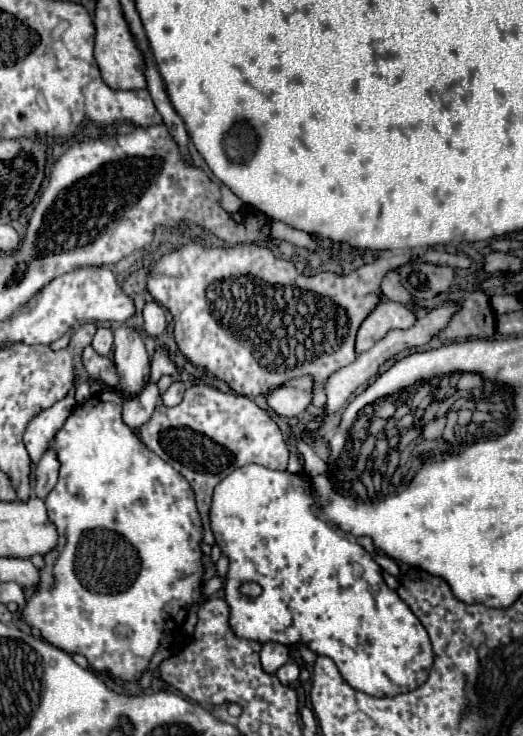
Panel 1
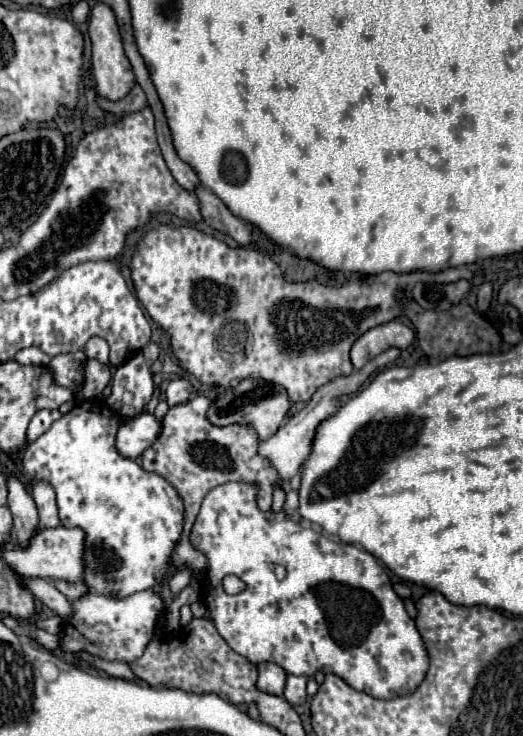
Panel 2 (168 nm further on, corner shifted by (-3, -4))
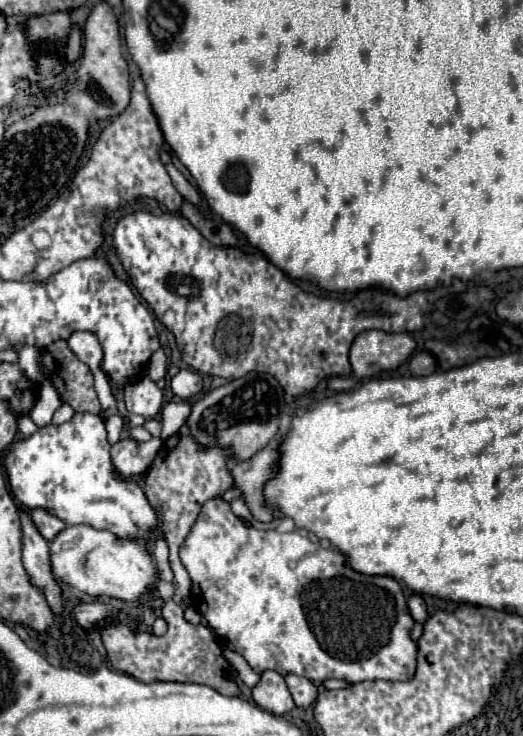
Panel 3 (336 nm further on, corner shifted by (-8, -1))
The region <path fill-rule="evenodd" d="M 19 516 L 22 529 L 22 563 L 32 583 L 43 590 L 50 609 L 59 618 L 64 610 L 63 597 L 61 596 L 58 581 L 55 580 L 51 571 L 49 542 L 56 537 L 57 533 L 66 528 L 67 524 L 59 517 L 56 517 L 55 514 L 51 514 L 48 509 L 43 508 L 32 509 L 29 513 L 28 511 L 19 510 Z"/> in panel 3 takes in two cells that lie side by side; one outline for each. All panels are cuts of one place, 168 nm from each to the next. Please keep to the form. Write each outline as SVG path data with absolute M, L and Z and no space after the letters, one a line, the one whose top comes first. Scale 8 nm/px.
M36 508L29 512L33 521L36 523L36 527L38 527L40 533L42 533L42 536L44 536L48 542L67 526L62 519L56 517L55 514L51 514L48 509Z
M19 510L19 516L22 529L22 563L32 583L43 590L50 609L52 609L53 614L59 618L64 610L63 597L61 596L58 581L55 580L54 574L51 571L49 542L42 536L38 527L36 527L36 523L33 521L30 512Z

